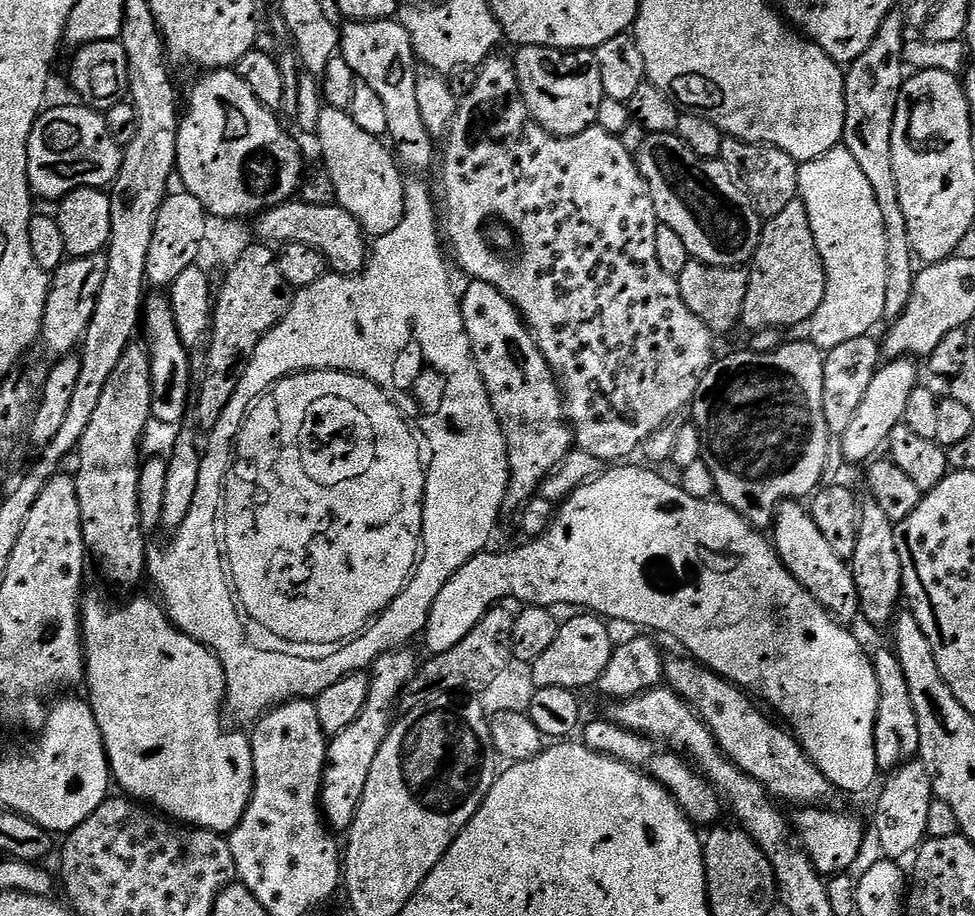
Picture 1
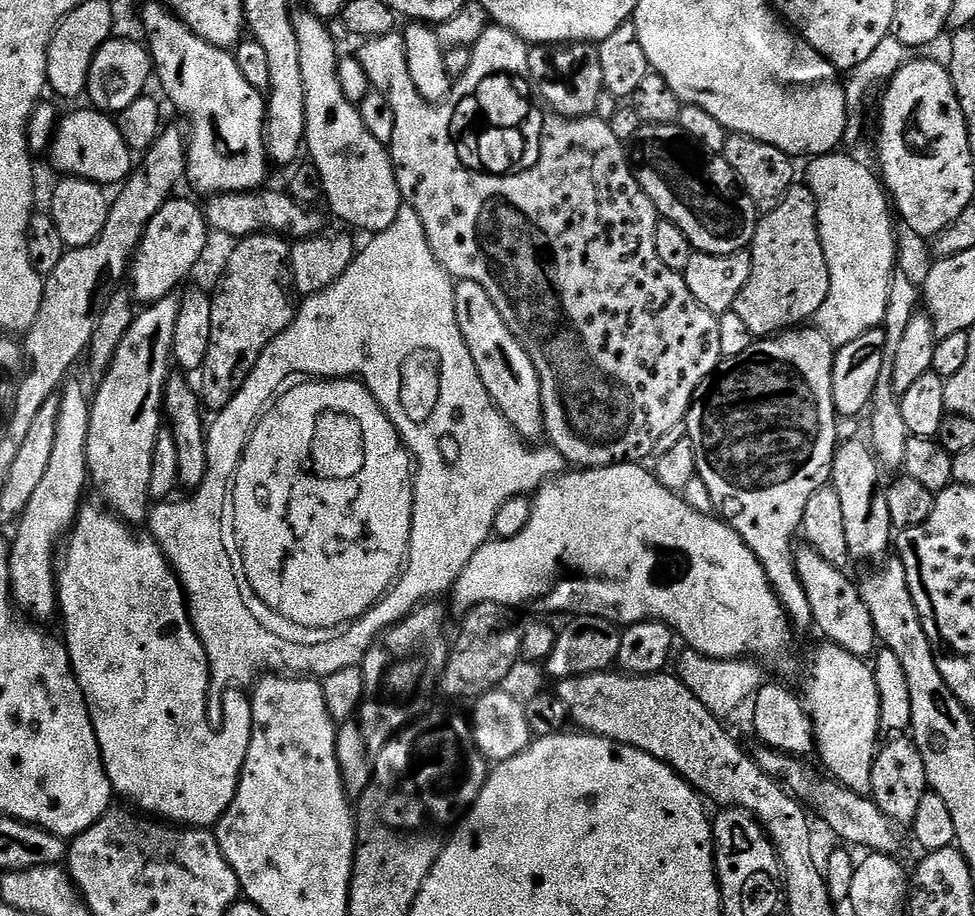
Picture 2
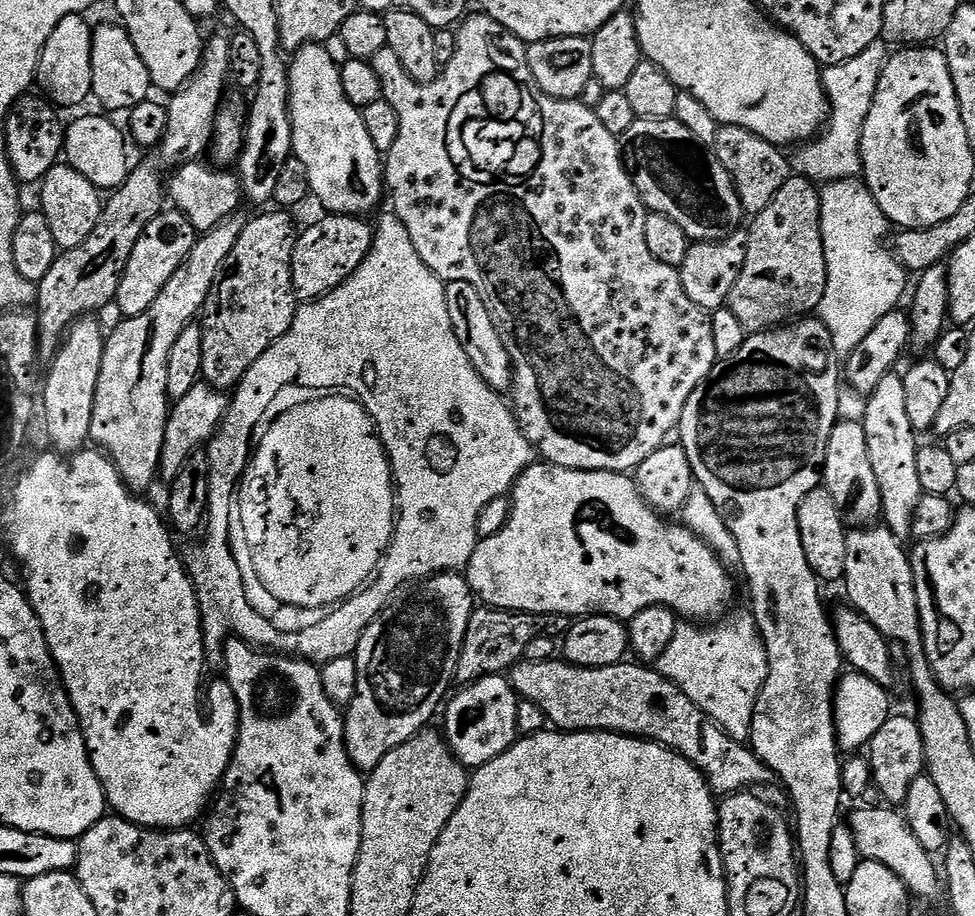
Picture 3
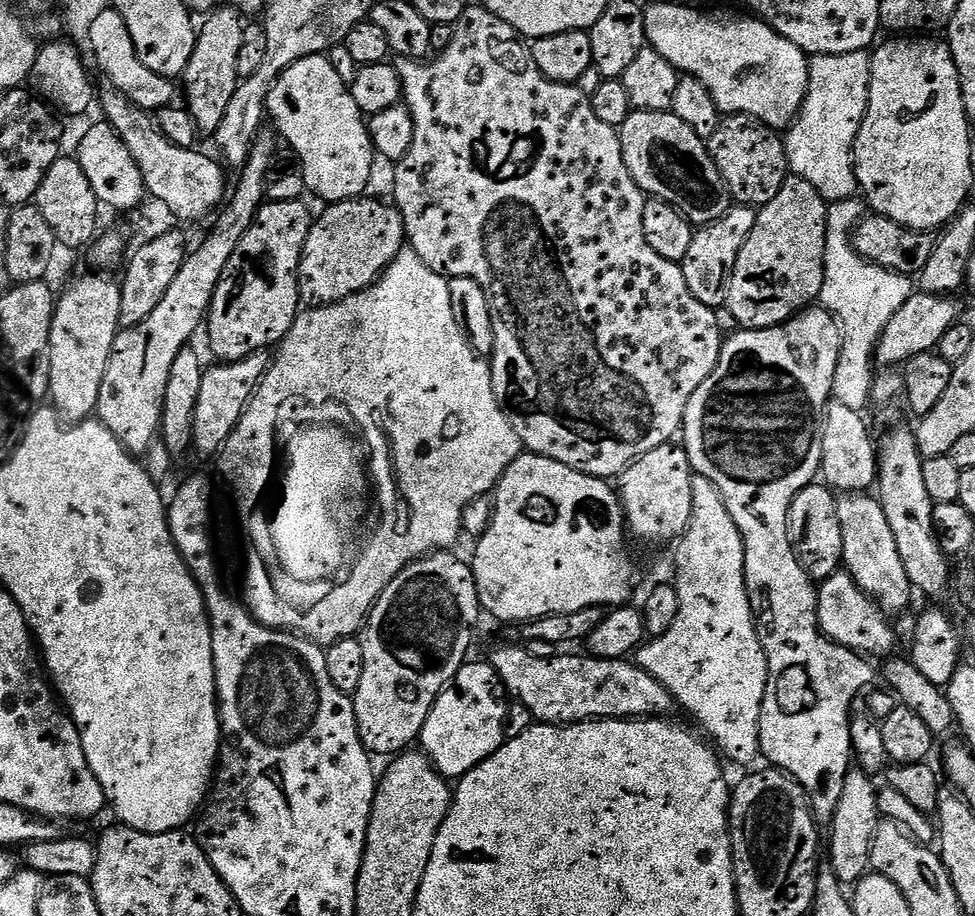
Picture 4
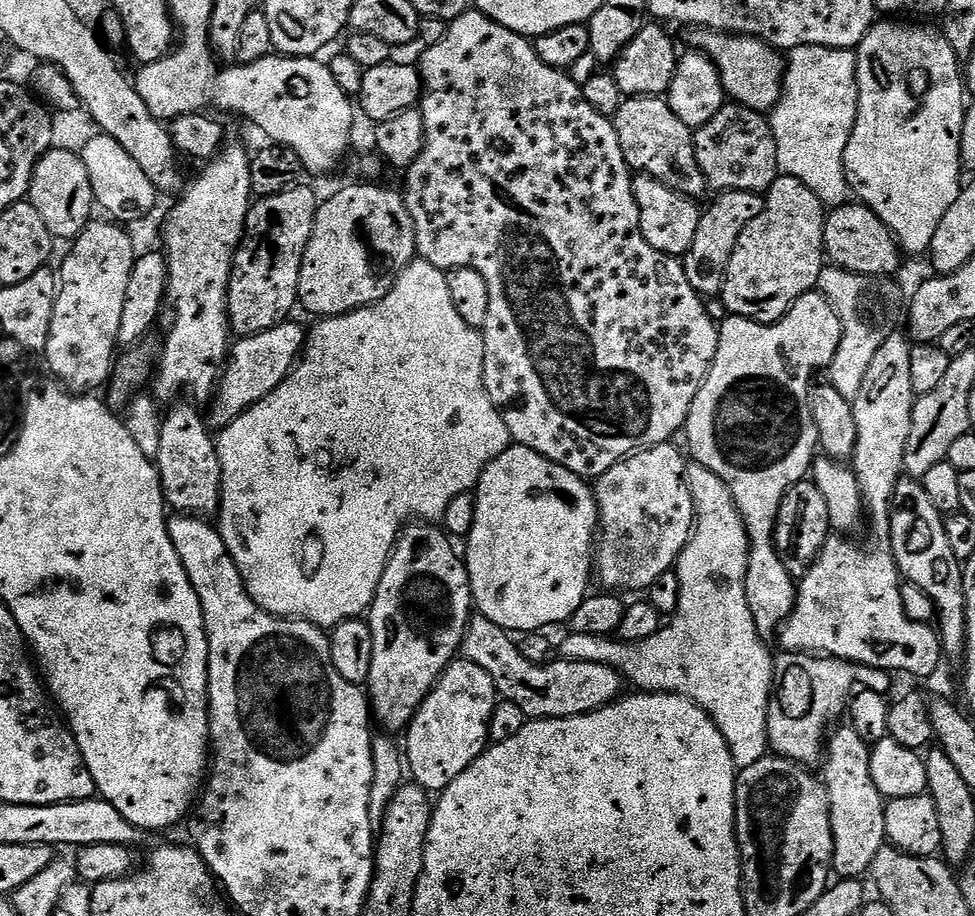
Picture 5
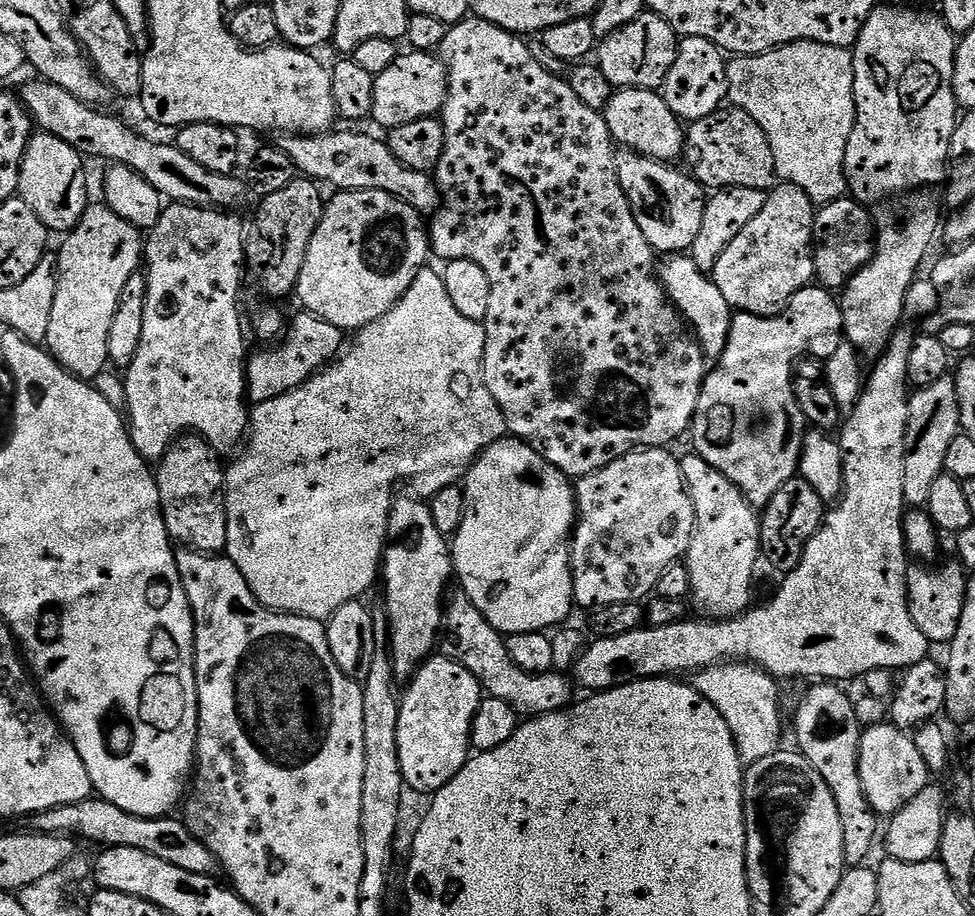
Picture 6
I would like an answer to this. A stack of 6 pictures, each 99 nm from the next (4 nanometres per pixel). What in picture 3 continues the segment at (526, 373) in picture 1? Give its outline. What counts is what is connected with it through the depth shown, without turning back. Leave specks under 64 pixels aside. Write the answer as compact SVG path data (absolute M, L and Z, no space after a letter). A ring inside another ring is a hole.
M449 280L446 284L446 310L450 310L450 322L458 342L466 350L466 358L478 370L478 374L495 392L507 393L512 386L512 359L496 329L496 323L490 318L490 310L482 302L480 292L470 282Z

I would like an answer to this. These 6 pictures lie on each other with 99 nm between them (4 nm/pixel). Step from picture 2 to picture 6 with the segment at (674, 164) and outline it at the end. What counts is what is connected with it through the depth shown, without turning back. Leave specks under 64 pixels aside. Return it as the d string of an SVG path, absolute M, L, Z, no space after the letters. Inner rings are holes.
M622 88L613 91L602 115L613 141L621 149L665 162L676 162L676 159L679 161L683 157L685 125L676 117L674 110L666 106L659 91L650 88Z

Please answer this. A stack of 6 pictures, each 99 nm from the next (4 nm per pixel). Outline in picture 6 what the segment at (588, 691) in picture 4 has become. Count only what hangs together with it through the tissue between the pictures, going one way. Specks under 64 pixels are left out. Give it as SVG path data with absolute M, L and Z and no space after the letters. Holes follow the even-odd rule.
M462 590L453 591L445 607L445 633L448 636L448 646L446 654L453 660L465 666L476 678L481 687L496 700L504 700L521 717L531 718L533 716L545 716L551 712L561 712L562 709L569 707L573 703L572 684L568 681L569 677L565 673L558 671L543 672L542 674L530 674L526 670L519 668L509 656L507 641L500 633L487 622L485 616L470 601L468 595Z

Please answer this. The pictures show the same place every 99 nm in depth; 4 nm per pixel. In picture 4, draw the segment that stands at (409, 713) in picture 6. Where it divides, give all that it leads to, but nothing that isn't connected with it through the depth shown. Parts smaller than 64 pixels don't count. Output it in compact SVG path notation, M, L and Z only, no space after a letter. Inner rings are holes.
M466 662L458 674L442 690L420 731L419 747L437 772L449 781L459 781L470 770L477 768L505 742L504 723L510 697L502 678L489 662Z

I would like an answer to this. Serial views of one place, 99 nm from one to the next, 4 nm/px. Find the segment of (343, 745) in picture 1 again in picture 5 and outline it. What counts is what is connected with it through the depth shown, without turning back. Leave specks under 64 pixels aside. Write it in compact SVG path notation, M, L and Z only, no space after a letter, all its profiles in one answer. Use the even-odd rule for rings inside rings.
M416 522L400 533L366 616L370 634L374 638L374 662L370 662L366 695L375 723L379 727L381 724L385 728L382 728L383 731L388 734L403 733L407 729L432 687L448 665L457 659L469 621L474 615L467 563L461 553L460 556L456 553L455 546L451 544L453 541L437 528L428 522Z

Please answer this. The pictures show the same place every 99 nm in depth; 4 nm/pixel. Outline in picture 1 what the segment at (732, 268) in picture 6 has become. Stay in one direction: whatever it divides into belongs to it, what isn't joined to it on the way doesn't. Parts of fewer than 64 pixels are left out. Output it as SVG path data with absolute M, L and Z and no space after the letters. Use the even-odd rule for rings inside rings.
M800 199L790 202L782 214L767 217L760 229L758 250L754 254L748 272L748 289L746 302L742 306L740 324L748 327L749 333L761 332L767 328L787 330L795 324L807 325L809 318L822 306L822 298L826 294L826 270L822 258L818 254L818 246L814 242L814 230L810 230L810 218L806 214L806 206Z

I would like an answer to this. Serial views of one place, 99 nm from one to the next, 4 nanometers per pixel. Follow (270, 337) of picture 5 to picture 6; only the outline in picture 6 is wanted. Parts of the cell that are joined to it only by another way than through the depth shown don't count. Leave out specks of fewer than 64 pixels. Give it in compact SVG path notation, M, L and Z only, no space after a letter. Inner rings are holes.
M303 310L297 312L297 316L293 320L291 317L290 323L283 333L282 341L284 340L284 344L276 342L271 346L264 346L261 352L256 352L253 356L251 353L247 357L247 399L253 405L270 402L270 398L279 398L282 394L302 386L311 376L327 368L333 360L337 359L345 347L345 329L338 326L330 326L330 322L318 318L312 312Z

